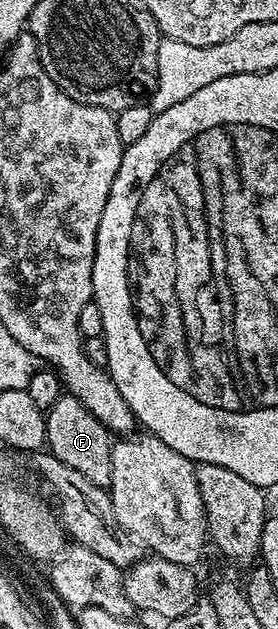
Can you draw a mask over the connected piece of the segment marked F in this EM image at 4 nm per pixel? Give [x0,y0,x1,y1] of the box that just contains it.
[45,393,112,488]

